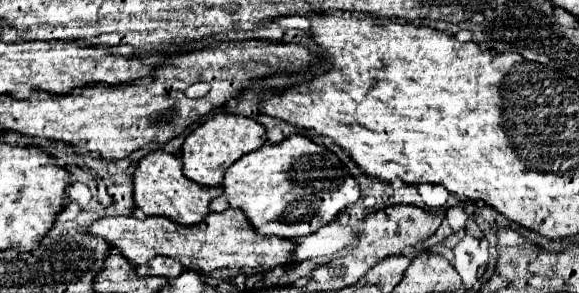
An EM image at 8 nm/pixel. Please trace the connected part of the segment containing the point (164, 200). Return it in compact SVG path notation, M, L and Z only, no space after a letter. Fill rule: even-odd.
M165 151L145 155L133 173L133 199L145 215L165 215L179 225L195 225L209 213L209 201L221 195L221 187L205 187L187 179L181 171L181 159Z

